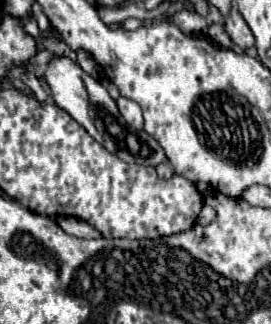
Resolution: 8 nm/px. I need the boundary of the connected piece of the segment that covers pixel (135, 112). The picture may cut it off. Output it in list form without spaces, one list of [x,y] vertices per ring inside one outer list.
[[[120,96],[118,100],[118,110],[120,110],[120,114],[122,114],[122,118],[132,126],[132,128],[136,128],[136,130],[140,130],[142,126],[144,126],[144,118],[142,118],[142,108],[134,102],[134,100],[130,100],[130,98],[124,98],[124,96]]]

